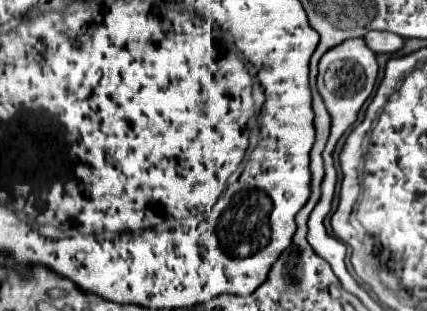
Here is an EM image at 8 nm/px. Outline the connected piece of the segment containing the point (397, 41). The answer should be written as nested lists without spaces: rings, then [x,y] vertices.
[[[370,31],[364,39],[374,53],[396,53],[404,47],[402,37],[394,33],[386,33],[386,31]]]

